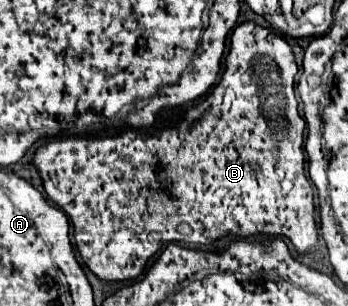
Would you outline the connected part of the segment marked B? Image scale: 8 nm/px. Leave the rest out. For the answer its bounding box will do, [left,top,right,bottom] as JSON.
[33,21,319,281]

